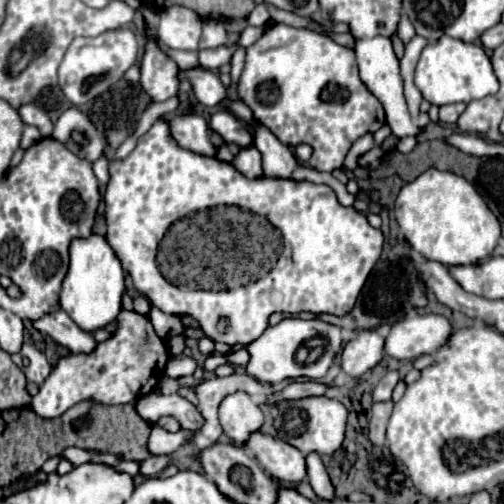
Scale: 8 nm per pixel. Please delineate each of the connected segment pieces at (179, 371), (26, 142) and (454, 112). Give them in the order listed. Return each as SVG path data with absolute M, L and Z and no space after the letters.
M184 358L184 360L168 360L168 366L166 366L166 374L172 376L172 378L193 375L194 370L196 370L196 362L194 362L192 358Z
M26 126L24 128L24 134L22 134L22 142L20 142L20 148L30 148L32 144L36 144L38 140L42 138L42 134L40 134L40 130L36 128L36 126Z
M446 104L440 106L440 122L442 124L454 124L458 120L458 116L464 112L466 104Z

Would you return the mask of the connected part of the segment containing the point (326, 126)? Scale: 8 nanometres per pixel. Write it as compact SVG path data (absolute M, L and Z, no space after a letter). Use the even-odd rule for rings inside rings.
M288 24L270 26L260 40L246 48L246 64L238 82L238 96L244 104L250 106L256 122L270 128L270 132L274 132L280 142L288 146L296 146L300 142L310 144L314 152L308 164L320 172L342 168L350 146L364 134L374 132L386 124L384 106L358 78L354 50L336 44L326 34L308 28L294 28Z

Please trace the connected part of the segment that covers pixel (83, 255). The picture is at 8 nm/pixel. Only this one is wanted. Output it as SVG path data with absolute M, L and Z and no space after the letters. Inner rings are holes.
M100 234L72 240L70 266L60 292L60 308L82 330L92 332L114 322L114 318L122 308L122 292L124 292L124 270L108 240Z

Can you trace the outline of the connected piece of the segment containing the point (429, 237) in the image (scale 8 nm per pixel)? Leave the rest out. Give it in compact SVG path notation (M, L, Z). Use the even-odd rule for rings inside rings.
M436 168L426 170L400 190L394 202L394 214L400 232L410 246L424 258L444 266L470 264L486 258L500 238L500 222L484 204L476 188L462 176Z

